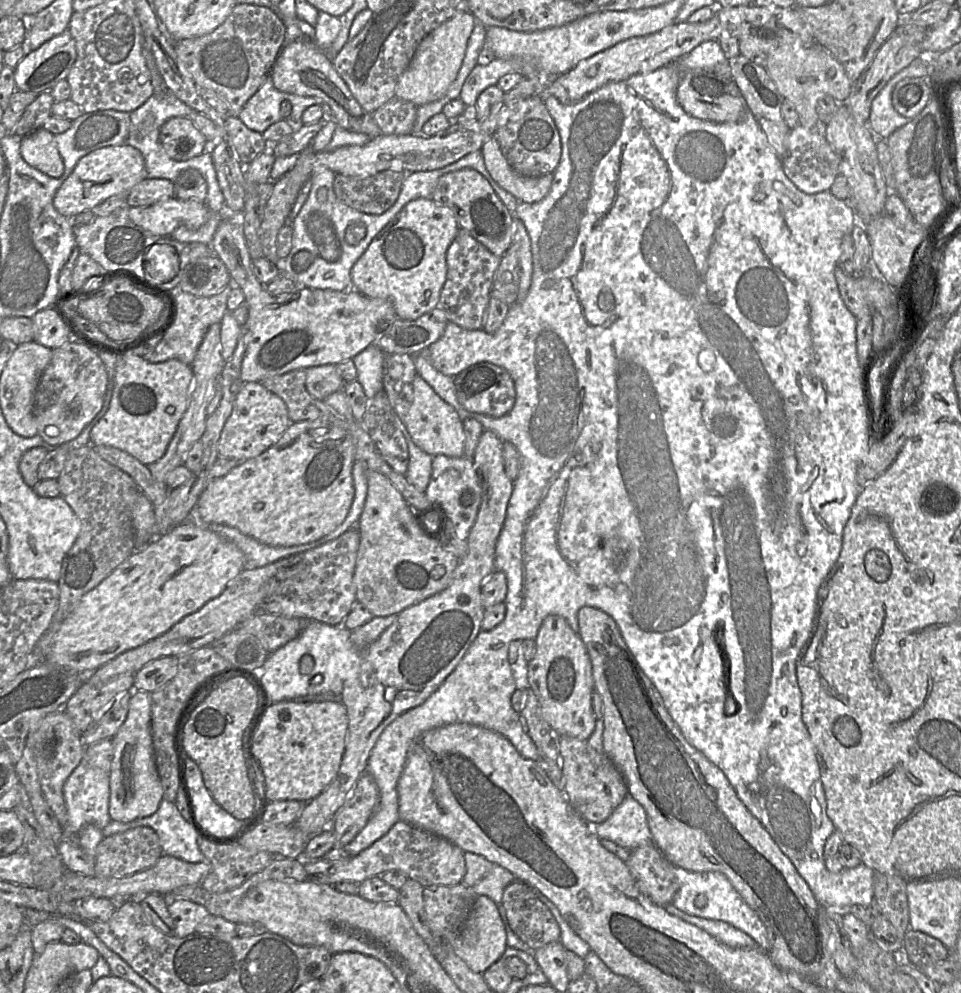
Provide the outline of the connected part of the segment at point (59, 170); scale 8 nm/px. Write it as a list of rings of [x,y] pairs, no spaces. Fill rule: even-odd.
[[[43,127],[22,138],[20,152],[23,159],[39,171],[53,178],[63,174],[64,164],[54,135]]]

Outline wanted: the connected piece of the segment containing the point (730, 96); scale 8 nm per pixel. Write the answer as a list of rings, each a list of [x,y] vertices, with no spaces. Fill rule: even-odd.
[[[704,69],[683,70],[676,89],[680,107],[690,116],[715,123],[733,123],[744,117],[747,107],[733,79],[724,78]]]

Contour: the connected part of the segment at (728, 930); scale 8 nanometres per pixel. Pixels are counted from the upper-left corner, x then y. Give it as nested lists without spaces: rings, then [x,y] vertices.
[[[668,903],[663,907],[668,913],[695,925],[696,927],[707,932],[718,941],[730,947],[755,948],[758,946],[756,941],[754,941],[749,935],[735,928],[727,922],[702,918],[684,913],[671,903]]]

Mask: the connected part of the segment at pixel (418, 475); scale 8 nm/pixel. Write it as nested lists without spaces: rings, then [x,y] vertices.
[[[402,432],[408,448],[408,466],[405,477],[418,491],[424,492],[432,470],[433,457],[421,450],[408,432]]]

